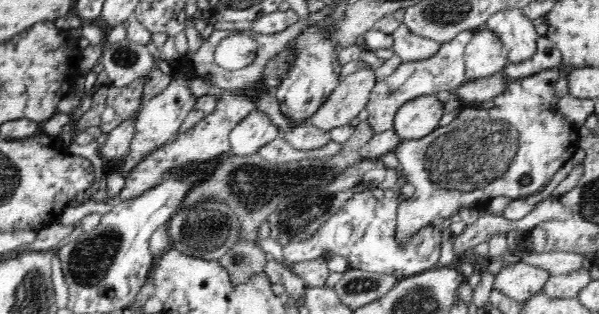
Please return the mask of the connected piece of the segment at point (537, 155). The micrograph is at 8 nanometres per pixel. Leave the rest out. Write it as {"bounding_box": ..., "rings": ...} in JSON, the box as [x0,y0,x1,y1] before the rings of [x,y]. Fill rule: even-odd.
{"bounding_box":[394,69,580,244],"rings":[[[546,69],[511,81],[507,90],[494,98],[492,108],[466,105],[450,124],[433,130],[424,138],[402,141],[398,145],[394,153],[400,161],[400,175],[406,176],[406,182],[415,186],[414,195],[400,202],[396,212],[394,237],[399,244],[407,242],[436,218],[444,218],[449,222],[451,216],[457,215],[460,207],[480,209],[488,206],[492,198],[507,196],[520,199],[539,192],[564,163],[572,160],[580,148],[578,126],[558,109],[559,98],[555,94],[555,84],[559,78],[558,69]],[[527,174],[531,180],[521,185],[519,180]]]}

